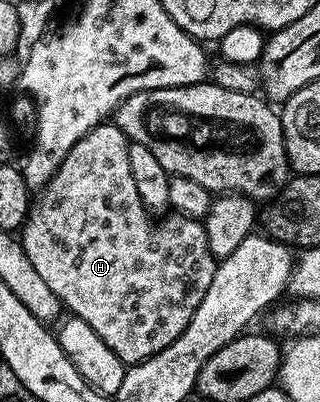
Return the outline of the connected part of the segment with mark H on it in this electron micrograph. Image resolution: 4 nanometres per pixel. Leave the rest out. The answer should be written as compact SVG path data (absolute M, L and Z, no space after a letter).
M103 122L88 130L88 134L84 134L84 138L80 138L80 142L76 142L76 146L68 150L68 156L64 158L64 162L60 162L60 170L56 170L46 187L37 193L36 199L30 205L26 222L20 229L22 248L28 254L28 262L32 262L32 266L36 266L37 272L40 273L40 278L48 282L48 290L56 294L67 313L88 322L88 326L92 326L92 330L96 330L96 334L100 334L100 338L104 338L104 342L108 342L108 346L112 346L112 350L116 350L116 354L128 366L144 362L152 358L152 354L160 354L164 346L172 346L172 342L176 342L176 338L180 338L180 334L188 330L188 322L192 322L192 314L196 314L200 302L204 302L204 294L208 294L208 286L212 286L212 278L219 266L219 261L208 246L208 234L202 220L179 214L170 214L166 218L163 224L154 225L155 217L147 212L146 207L140 202L140 194L136 192L136 181L132 179L132 170L128 167L127 138L114 123Z

